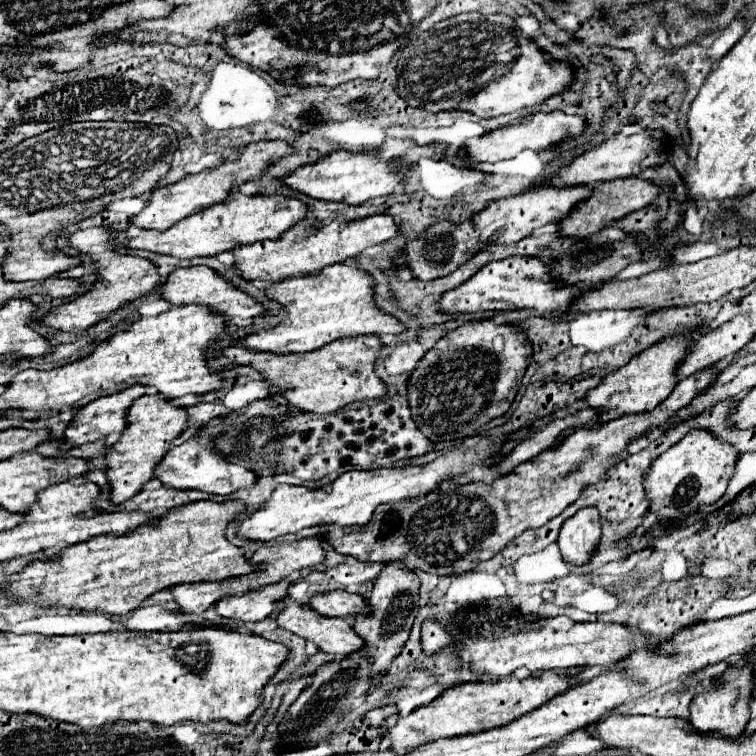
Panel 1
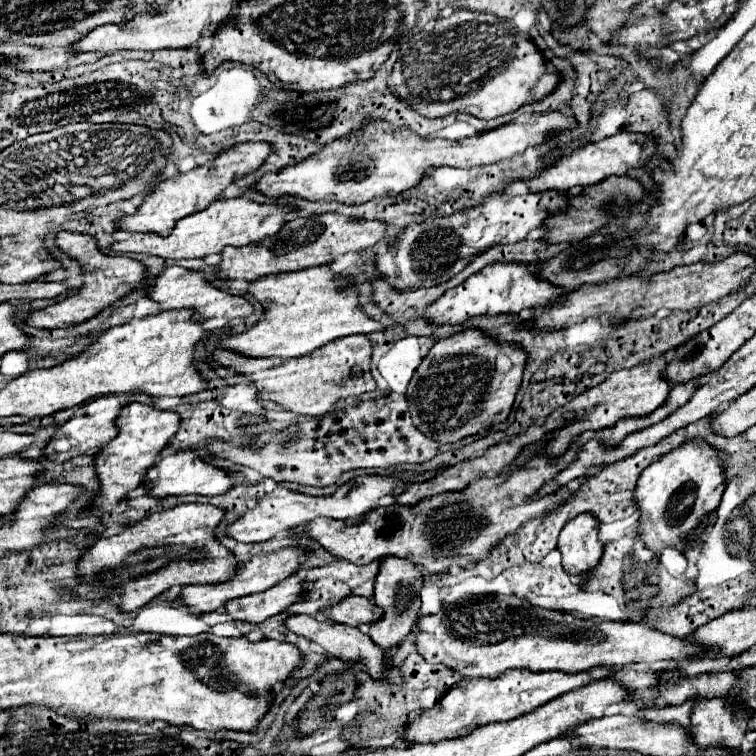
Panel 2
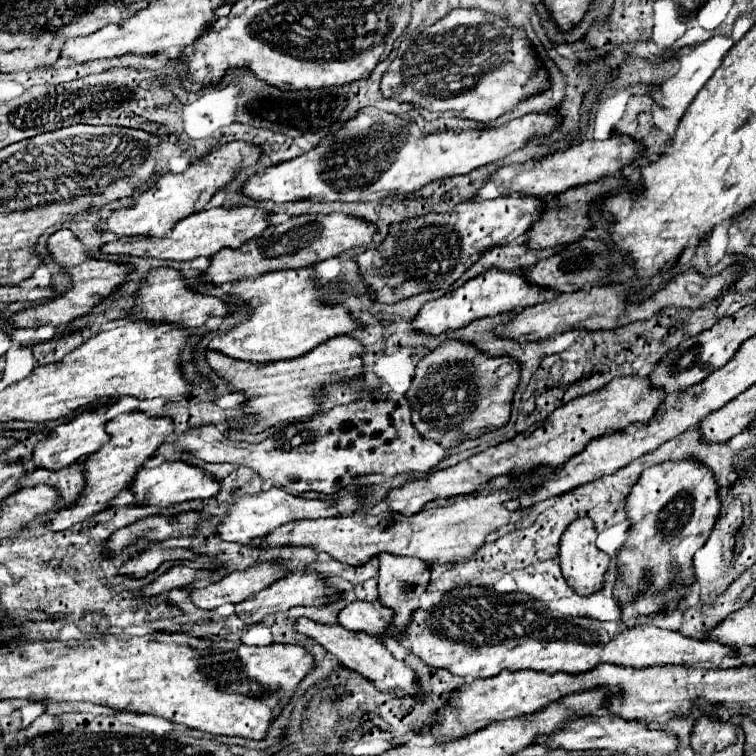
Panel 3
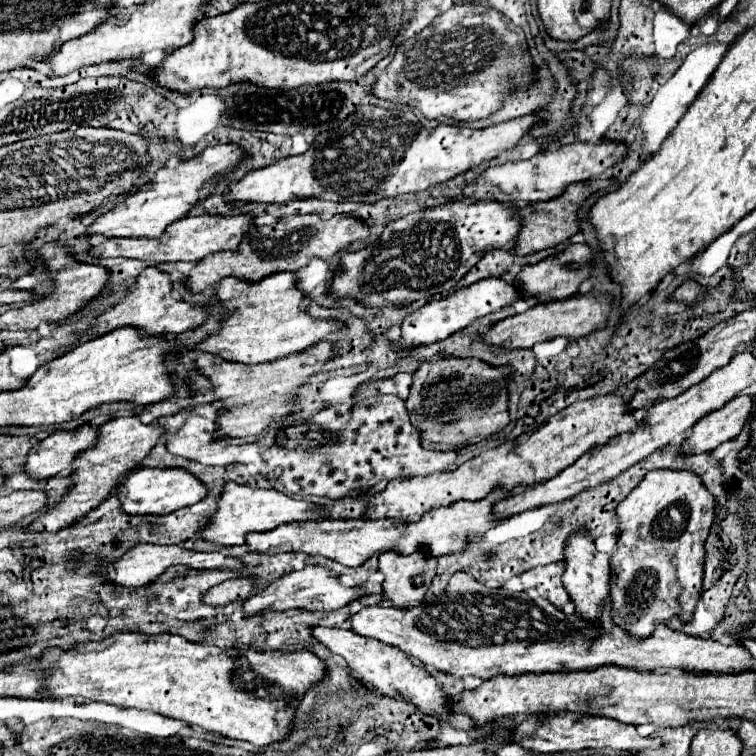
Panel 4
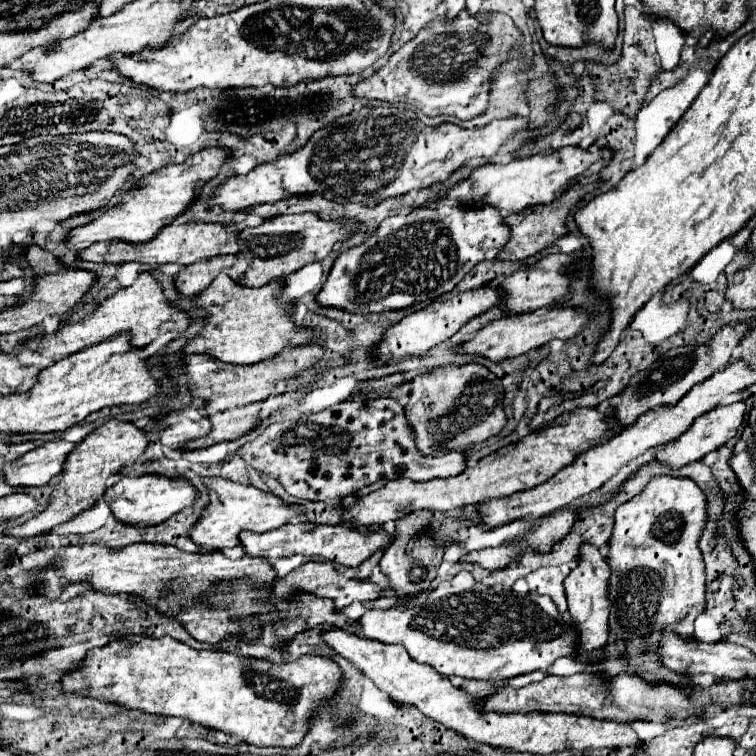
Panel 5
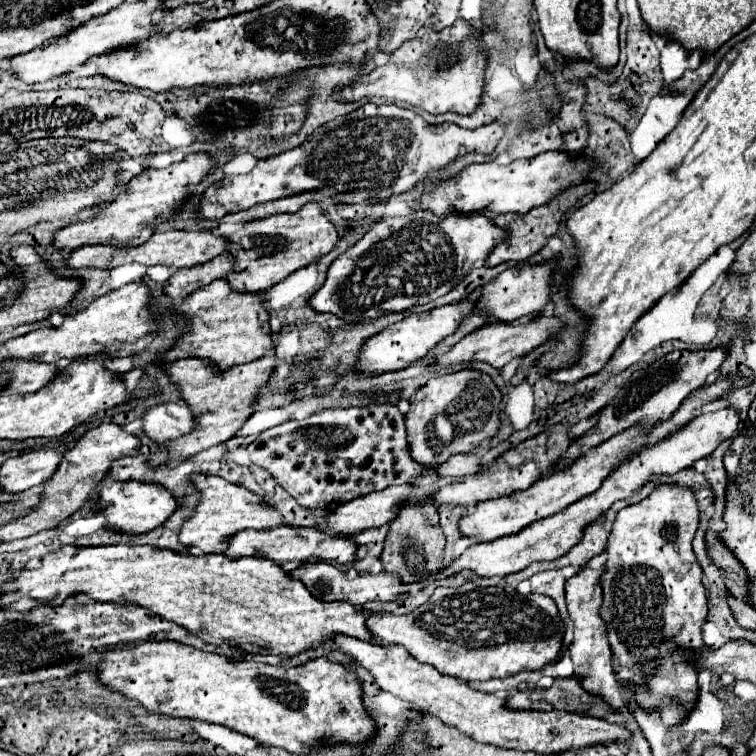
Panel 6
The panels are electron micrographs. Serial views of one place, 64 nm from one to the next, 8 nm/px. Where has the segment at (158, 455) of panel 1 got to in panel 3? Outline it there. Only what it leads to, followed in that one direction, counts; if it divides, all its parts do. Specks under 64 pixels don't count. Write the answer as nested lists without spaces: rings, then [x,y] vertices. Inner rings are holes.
[[[132,410],[132,412],[124,412],[124,414],[118,414],[116,418],[112,418],[108,422],[108,432],[110,432],[112,440],[86,458],[86,488],[84,488],[80,500],[72,508],[60,510],[54,516],[54,520],[48,522],[50,530],[66,530],[66,528],[74,526],[76,522],[82,522],[82,520],[106,510],[110,500],[116,498],[116,494],[120,490],[130,488],[130,484],[134,482],[134,476],[140,472],[142,464],[146,460],[150,460],[156,454],[156,450],[160,448],[160,444],[166,440],[166,436],[170,436],[174,432],[174,420],[168,416],[154,418],[142,410]]]

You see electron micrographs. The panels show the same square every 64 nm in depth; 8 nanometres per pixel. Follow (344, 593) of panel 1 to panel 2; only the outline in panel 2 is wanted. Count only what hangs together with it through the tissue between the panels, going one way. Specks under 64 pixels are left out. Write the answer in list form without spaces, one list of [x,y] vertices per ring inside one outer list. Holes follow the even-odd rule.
[[[350,594],[350,596],[342,598],[340,602],[334,602],[326,608],[322,608],[322,614],[328,620],[336,620],[336,622],[350,624],[350,626],[370,624],[382,616],[380,608],[372,600],[368,600],[364,596],[356,596],[356,594]]]

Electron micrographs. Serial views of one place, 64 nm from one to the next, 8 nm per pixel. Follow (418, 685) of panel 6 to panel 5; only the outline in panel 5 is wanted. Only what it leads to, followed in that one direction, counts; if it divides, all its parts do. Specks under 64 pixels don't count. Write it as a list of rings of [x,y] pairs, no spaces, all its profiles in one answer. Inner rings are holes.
[[[340,628],[326,630],[320,634],[322,640],[350,664],[354,664],[366,678],[370,678],[380,690],[384,690],[392,700],[416,706],[424,716],[438,720],[446,728],[464,734],[476,742],[486,742],[490,746],[504,746],[516,752],[530,754],[552,754],[562,750],[588,750],[588,748],[638,748],[642,740],[636,738],[636,732],[630,724],[596,720],[590,716],[572,716],[572,714],[480,714],[480,698],[460,692],[448,678],[442,678],[436,670],[426,664],[414,662],[404,648],[398,644],[382,644],[358,634],[344,632]]]

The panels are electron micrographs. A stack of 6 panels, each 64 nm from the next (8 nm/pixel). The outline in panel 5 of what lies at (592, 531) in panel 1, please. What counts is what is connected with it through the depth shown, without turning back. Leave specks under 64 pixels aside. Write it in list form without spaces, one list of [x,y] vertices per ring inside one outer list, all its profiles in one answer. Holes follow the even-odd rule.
[[[580,544],[578,550],[578,566],[568,574],[564,580],[566,598],[568,598],[568,612],[580,624],[580,648],[584,652],[592,652],[592,648],[602,648],[608,644],[608,614],[610,614],[610,598],[608,598],[608,578],[610,566],[606,558],[598,552],[592,544]]]

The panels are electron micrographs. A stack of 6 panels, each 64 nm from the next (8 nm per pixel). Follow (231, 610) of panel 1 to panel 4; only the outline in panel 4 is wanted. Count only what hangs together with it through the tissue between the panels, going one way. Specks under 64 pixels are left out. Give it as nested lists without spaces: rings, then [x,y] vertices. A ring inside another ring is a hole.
[[[306,566],[300,572],[290,572],[282,578],[278,578],[276,582],[272,582],[268,588],[264,588],[262,592],[250,596],[244,604],[242,610],[246,616],[264,612],[264,610],[290,610],[290,608],[300,608],[300,610],[318,610],[318,612],[330,612],[330,610],[338,610],[344,604],[360,598],[364,592],[358,590],[358,586],[342,586],[336,576],[332,576],[326,568],[322,566]]]

